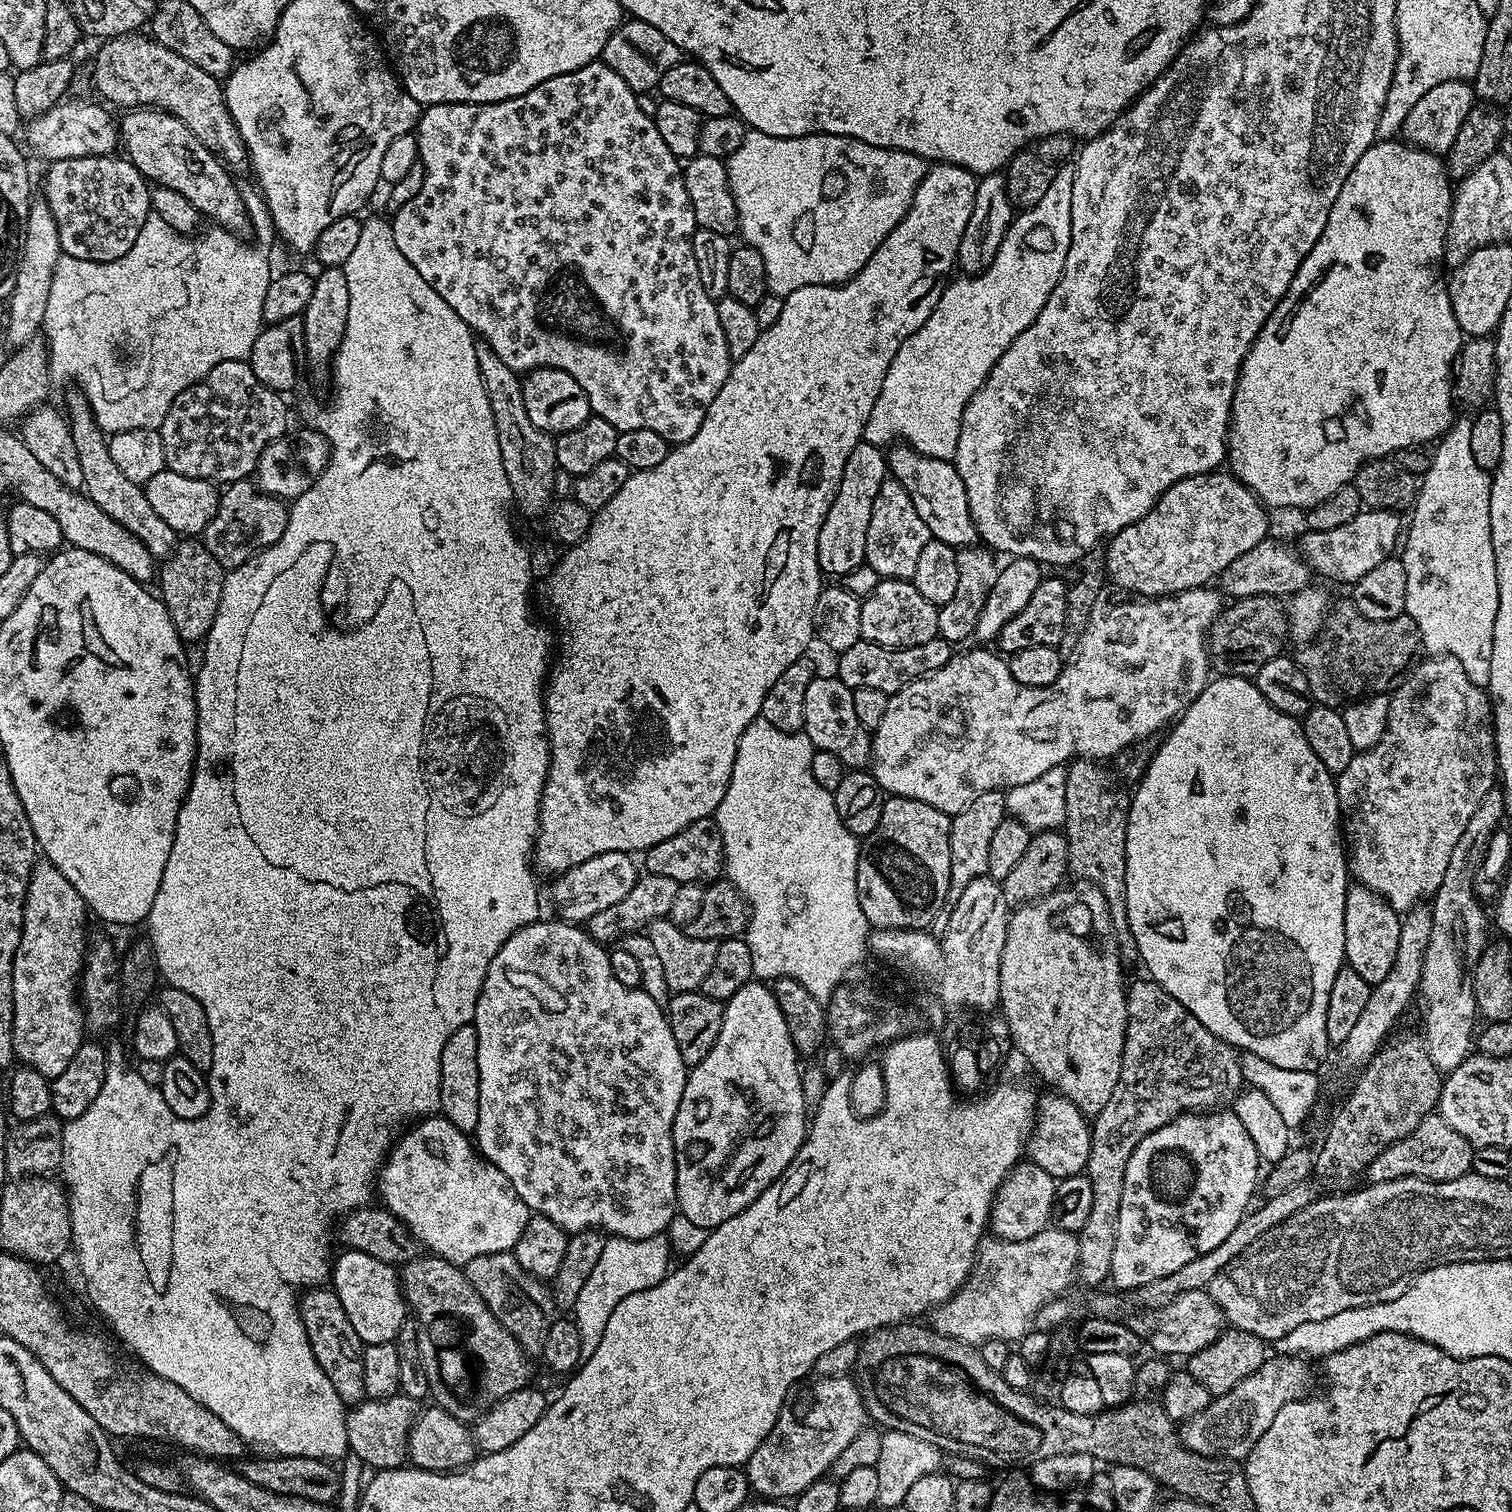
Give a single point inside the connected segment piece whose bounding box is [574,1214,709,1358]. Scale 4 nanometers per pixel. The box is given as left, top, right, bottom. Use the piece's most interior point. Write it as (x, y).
(626, 1266)

